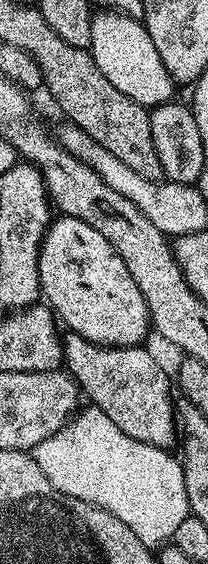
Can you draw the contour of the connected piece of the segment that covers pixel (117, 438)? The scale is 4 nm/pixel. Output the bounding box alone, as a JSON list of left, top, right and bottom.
[34,406,190,546]

